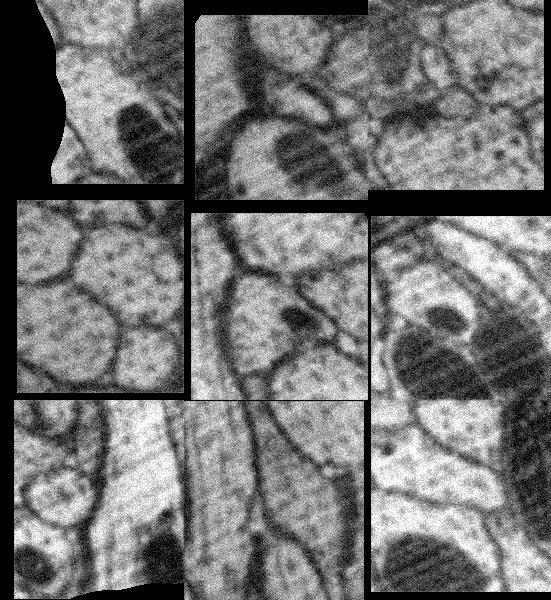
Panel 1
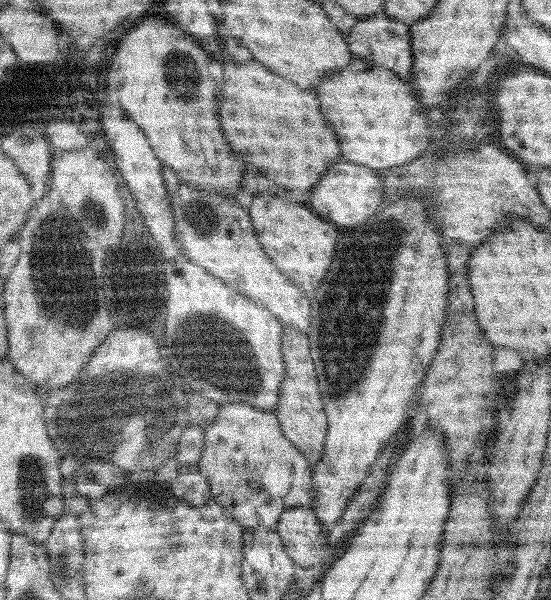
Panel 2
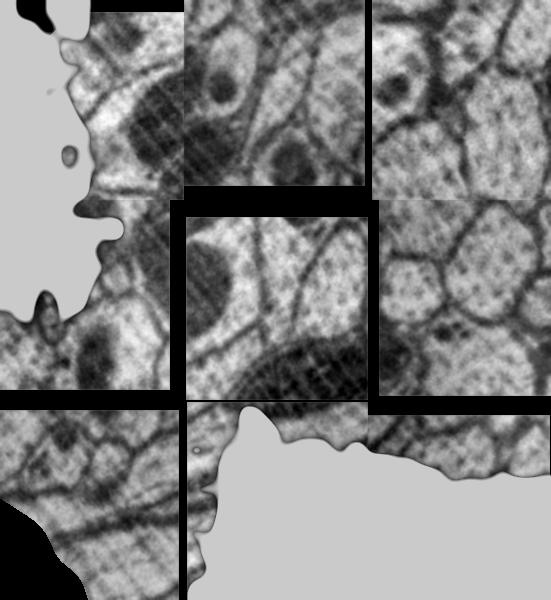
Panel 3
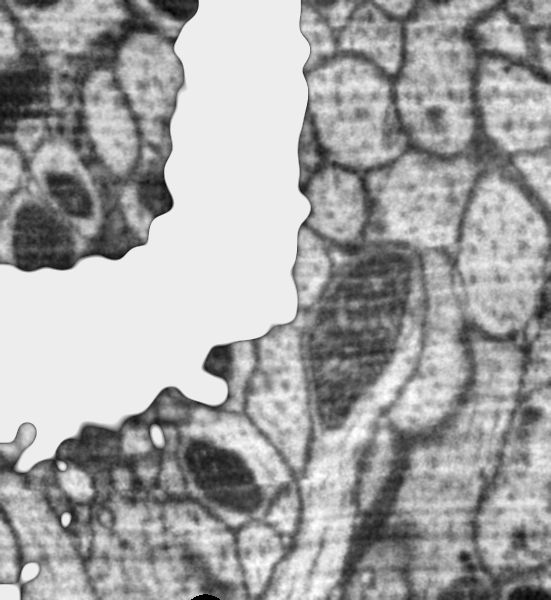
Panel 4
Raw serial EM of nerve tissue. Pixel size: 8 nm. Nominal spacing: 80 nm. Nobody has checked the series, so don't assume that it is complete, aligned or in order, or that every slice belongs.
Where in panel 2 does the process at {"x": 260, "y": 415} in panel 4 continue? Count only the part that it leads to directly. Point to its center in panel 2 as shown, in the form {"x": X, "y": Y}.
{"x": 302, "y": 414}

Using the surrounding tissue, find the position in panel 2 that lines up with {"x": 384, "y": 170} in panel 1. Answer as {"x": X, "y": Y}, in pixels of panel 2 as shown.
{"x": 87, "y": 535}

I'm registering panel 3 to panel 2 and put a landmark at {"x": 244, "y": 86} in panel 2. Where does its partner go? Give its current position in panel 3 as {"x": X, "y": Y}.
{"x": 433, "y": 153}

